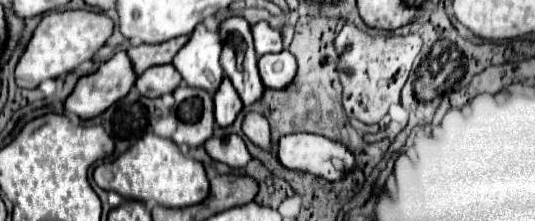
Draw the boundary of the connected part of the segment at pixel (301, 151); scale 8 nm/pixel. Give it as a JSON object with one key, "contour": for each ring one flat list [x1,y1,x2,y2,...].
{"contour":[[289,134,283,136,279,140,279,162,289,168,289,170,299,170,299,172,309,172,317,178,323,178,327,182,339,182,343,180,343,176,353,170,357,166,357,158,351,150,347,150,347,146,343,146,341,142,333,142,325,136,317,136,317,134]]}

